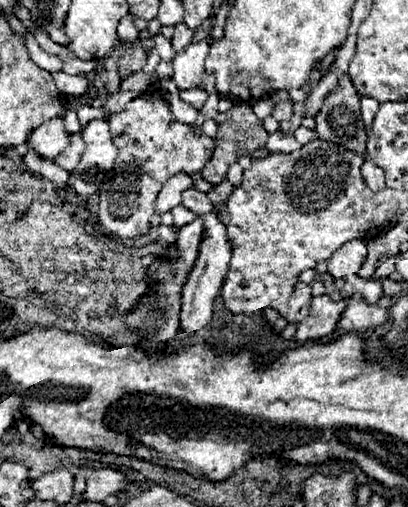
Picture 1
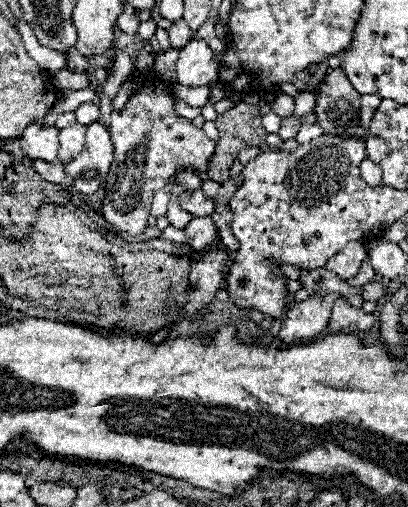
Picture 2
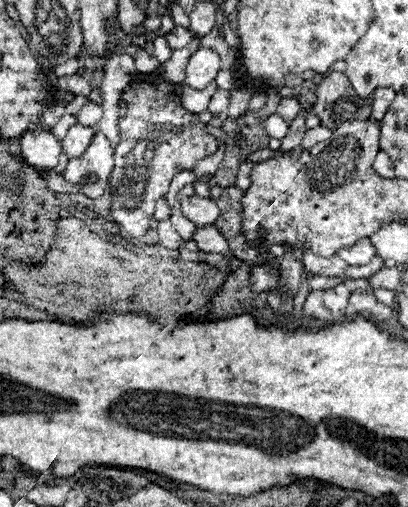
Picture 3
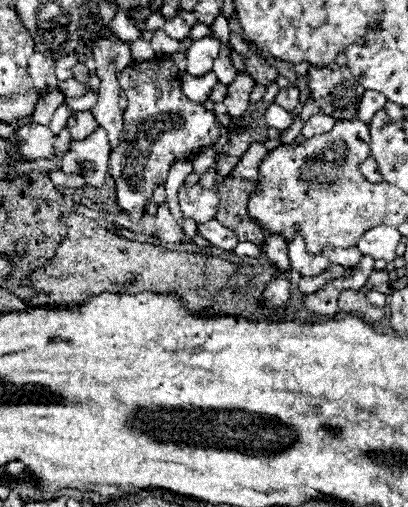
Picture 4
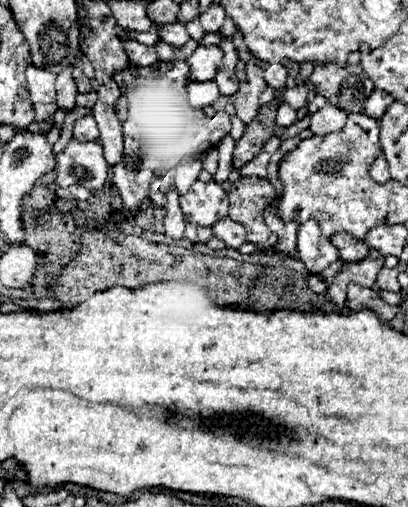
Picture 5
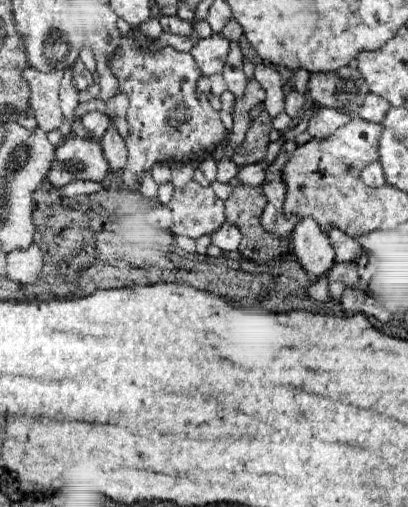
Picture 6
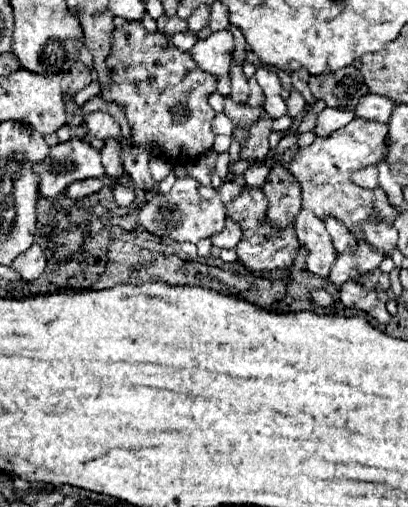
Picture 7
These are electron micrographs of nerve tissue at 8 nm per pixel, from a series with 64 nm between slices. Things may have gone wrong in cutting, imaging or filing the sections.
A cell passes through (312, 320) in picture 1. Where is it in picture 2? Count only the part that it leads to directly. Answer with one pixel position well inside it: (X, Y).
(305, 320)

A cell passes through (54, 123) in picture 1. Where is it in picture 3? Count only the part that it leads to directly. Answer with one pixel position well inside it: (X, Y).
(41, 150)

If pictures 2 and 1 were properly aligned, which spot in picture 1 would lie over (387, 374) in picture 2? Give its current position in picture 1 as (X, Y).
(387, 372)

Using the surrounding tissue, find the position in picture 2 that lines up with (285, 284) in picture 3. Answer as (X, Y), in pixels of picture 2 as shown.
(271, 293)

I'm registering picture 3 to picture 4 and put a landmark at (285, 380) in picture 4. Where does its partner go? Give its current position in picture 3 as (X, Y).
(296, 376)

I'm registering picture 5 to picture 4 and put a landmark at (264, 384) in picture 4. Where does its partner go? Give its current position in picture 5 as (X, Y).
(274, 382)

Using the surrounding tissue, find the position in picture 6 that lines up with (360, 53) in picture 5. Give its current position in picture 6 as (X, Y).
(356, 58)

